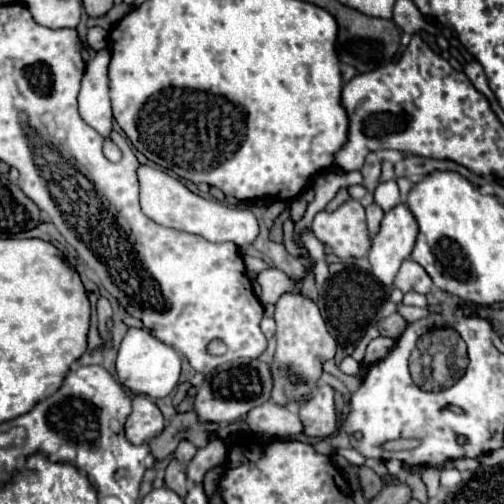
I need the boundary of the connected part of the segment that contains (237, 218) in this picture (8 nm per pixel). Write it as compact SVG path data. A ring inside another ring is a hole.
M141 165L139 167L139 185L141 185L141 209L147 217L151 217L155 223L163 227L173 227L179 231L195 233L205 237L207 241L221 243L221 241L233 241L239 247L247 247L253 243L259 235L259 225L255 215L243 204L232 204L226 200L218 201L213 198L203 198L191 193L181 181L175 177Z

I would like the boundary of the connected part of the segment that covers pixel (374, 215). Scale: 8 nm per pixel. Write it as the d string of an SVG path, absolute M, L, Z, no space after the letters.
M371 205L367 209L367 223L369 223L369 229L371 229L371 235L375 235L379 231L379 223L383 219L383 209L379 205Z

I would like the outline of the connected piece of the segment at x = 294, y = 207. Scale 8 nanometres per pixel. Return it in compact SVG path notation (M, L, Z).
M303 195L295 197L295 199L291 201L291 219L293 219L293 221L301 221L303 215L305 215L305 209L307 209L307 201L303 199Z

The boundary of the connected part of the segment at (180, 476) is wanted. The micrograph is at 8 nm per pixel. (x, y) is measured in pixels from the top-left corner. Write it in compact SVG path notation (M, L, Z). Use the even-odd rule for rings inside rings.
M171 459L167 469L165 469L165 485L179 493L179 497L185 497L187 495L187 477L185 477L185 465L181 465L177 459Z

